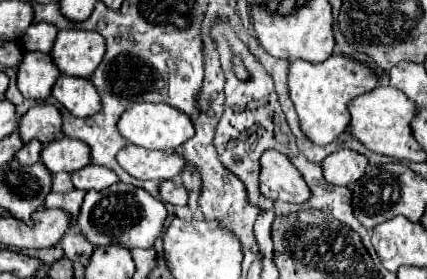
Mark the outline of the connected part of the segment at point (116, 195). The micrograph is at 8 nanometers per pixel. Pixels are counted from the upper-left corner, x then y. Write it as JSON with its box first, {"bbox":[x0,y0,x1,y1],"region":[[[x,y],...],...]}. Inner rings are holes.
{"bbox":[77,183,167,249],"region":[[[115,183],[103,191],[89,191],[77,215],[77,225],[81,235],[93,243],[101,245],[121,245],[125,249],[149,249],[163,231],[167,209],[159,199],[153,199],[147,191],[133,185]]]}

